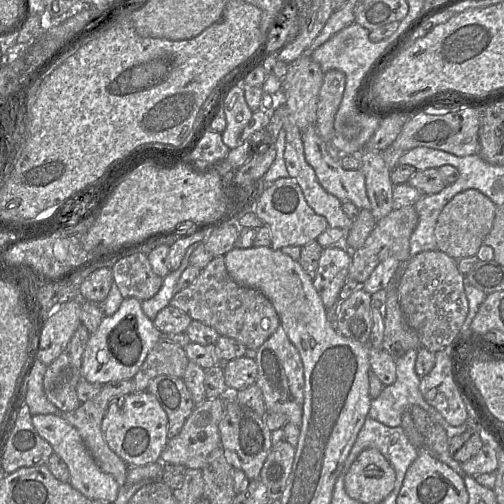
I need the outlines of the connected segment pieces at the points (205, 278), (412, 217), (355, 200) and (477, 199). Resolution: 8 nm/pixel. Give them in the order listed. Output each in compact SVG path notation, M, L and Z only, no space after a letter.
M224 256L214 257L192 284L173 296L169 305L252 350L258 350L281 325L274 306L263 293L240 285L229 276Z
M414 205L393 210L384 218L378 220L364 244L360 248L351 251L352 261L349 267L348 279L354 279L363 284L376 266L389 257L394 257L399 262L408 262L411 258L410 238L418 224L418 220L418 213Z
M316 126L302 130L304 154L314 169L322 187L340 201L350 201L359 209L371 210L365 175L358 170L346 170L340 164L339 153L318 134Z
M468 189L456 194L437 219L434 230L437 249L456 260L477 255L484 239L492 229L496 208L491 199L476 189Z

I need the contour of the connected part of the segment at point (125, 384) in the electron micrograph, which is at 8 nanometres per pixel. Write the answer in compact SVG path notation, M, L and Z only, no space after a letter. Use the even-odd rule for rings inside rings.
M133 379L112 381L104 384L101 391L96 396L84 403L81 403L77 409L66 413L59 413L68 423L77 429L84 444L100 469L112 475L119 486L126 483L129 466L125 461L118 457L106 443L101 431L101 423L108 405L113 399L133 392L135 392Z

